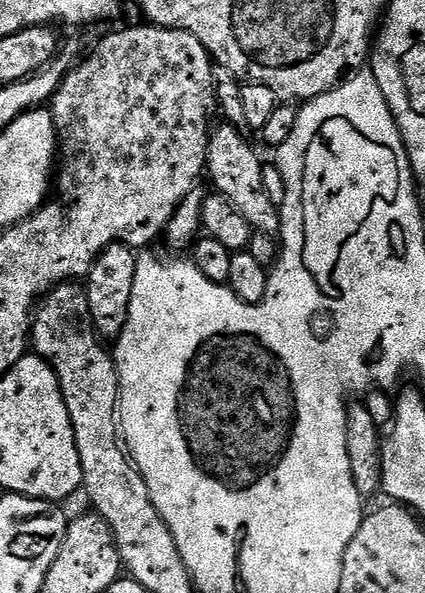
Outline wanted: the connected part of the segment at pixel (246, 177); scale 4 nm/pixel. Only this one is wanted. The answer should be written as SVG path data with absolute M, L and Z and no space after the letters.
M223 125L211 132L208 140L207 174L212 174L212 183L219 194L224 195L246 217L253 232L273 237L280 234L280 208L270 201L270 193L266 193L264 184L265 164L260 163L256 151L244 140L245 136L231 125Z

